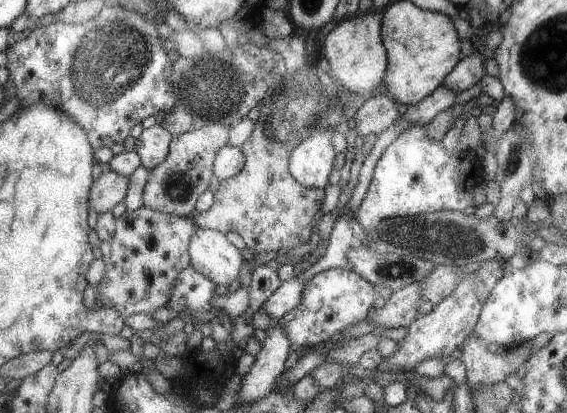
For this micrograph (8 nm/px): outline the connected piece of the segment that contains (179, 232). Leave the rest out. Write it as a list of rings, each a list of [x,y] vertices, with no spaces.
[[[146,205],[136,210],[126,210],[122,216],[115,219],[115,234],[110,241],[111,253],[110,257],[104,259],[105,270],[97,285],[97,299],[102,301],[104,307],[116,309],[124,319],[140,313],[152,314],[169,305],[176,280],[183,269],[191,265],[190,245],[197,231],[198,226],[191,215],[178,217],[152,211]]]

